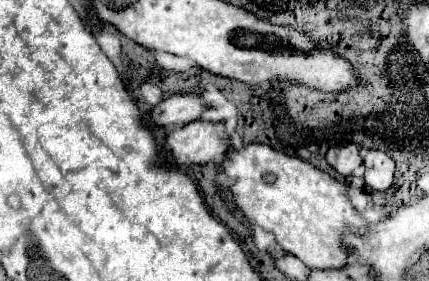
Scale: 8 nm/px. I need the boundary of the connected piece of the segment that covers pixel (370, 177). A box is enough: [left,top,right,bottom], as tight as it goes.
[363,150,395,190]

